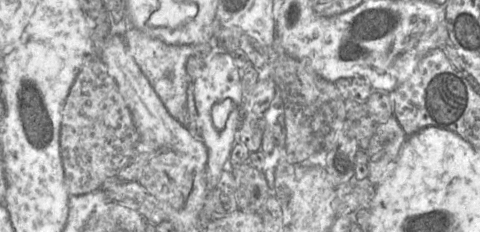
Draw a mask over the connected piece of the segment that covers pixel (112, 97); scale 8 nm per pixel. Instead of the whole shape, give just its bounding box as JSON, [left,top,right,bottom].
[60,54,140,195]

